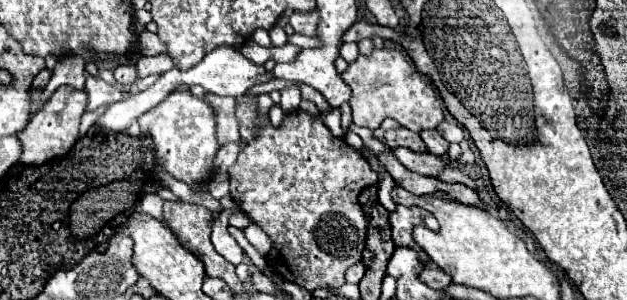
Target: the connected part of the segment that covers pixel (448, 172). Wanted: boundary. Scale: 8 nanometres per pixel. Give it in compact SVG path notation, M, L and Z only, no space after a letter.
M447 166L447 168L445 168L445 170L443 170L441 173L441 176L438 176L438 179L452 184L462 183L476 190L476 184L474 180L465 175L459 168Z

